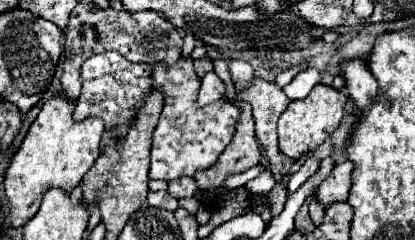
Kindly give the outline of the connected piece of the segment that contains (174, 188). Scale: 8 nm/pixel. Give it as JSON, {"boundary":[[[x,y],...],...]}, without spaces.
{"boundary":[[[178,178],[178,180],[172,180],[170,182],[170,194],[180,200],[180,198],[190,198],[198,192],[198,186],[194,182],[194,178]]]}

